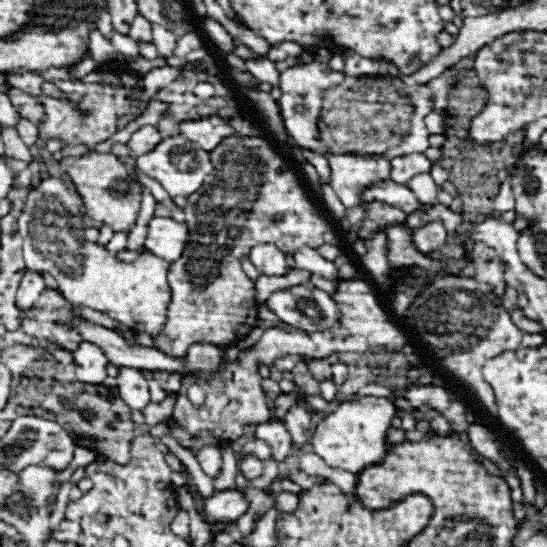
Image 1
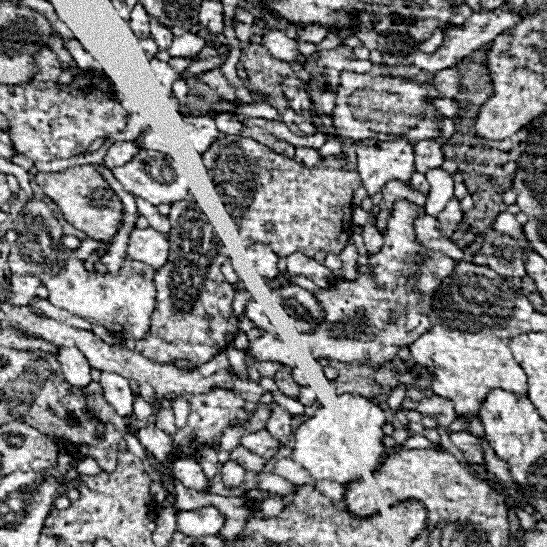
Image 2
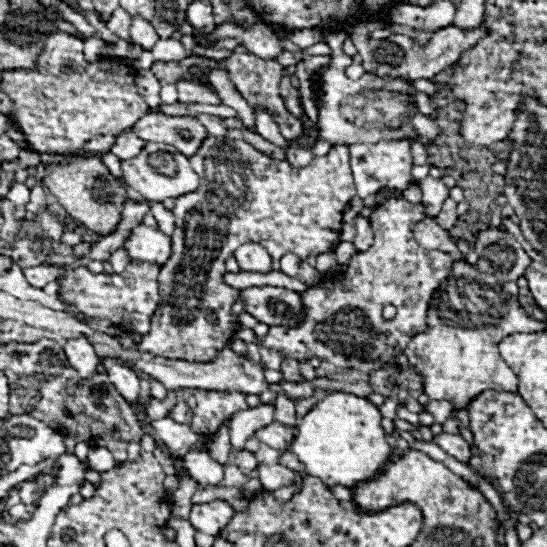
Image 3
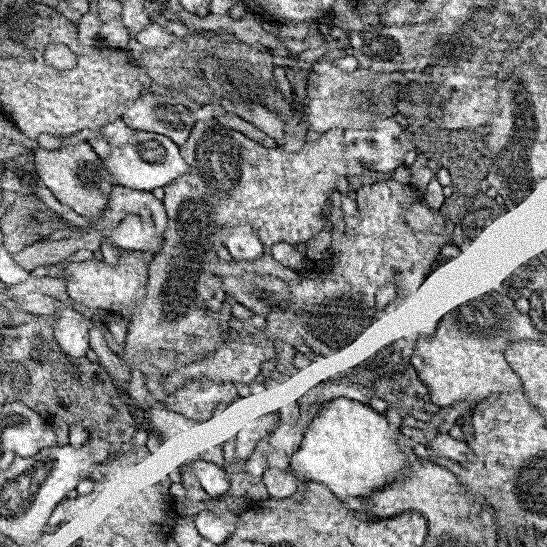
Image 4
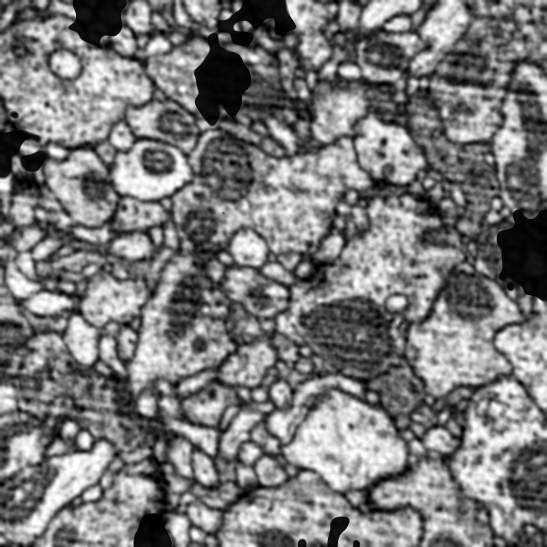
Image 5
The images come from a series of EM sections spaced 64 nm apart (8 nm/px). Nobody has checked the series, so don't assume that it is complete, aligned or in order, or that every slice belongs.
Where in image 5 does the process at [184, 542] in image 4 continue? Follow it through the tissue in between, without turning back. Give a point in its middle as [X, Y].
[179, 525]

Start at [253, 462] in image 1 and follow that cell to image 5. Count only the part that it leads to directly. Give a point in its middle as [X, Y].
[250, 453]

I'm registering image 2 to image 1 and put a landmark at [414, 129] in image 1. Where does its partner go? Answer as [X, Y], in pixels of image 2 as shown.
[434, 116]

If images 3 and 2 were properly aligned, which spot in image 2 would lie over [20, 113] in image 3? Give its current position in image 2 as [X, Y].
[5, 121]

